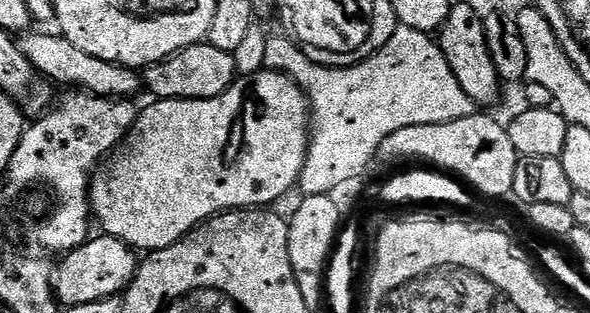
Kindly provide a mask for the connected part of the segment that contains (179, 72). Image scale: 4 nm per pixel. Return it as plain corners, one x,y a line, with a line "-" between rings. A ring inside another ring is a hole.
206,42
194,44
169,57
161,64
153,64
141,76
144,89
160,100
204,100
217,98
226,88
236,83
235,57

